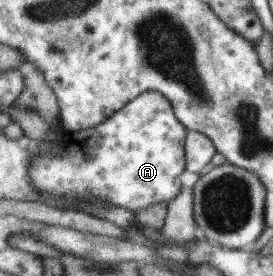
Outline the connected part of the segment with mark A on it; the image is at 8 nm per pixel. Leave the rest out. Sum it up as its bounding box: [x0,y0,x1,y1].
[30,92,188,212]

